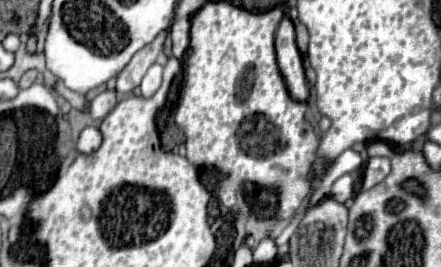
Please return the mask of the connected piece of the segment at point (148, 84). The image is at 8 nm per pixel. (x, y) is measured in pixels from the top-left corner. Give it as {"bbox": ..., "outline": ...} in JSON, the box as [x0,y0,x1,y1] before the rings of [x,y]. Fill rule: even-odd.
{"bbox":[141,63,163,99],"outline":[[[155,63],[155,65],[149,67],[147,75],[145,75],[143,81],[141,81],[141,95],[143,95],[145,99],[153,97],[153,95],[157,93],[157,89],[161,87],[161,75],[163,75],[163,67],[161,67],[161,65]]]}

